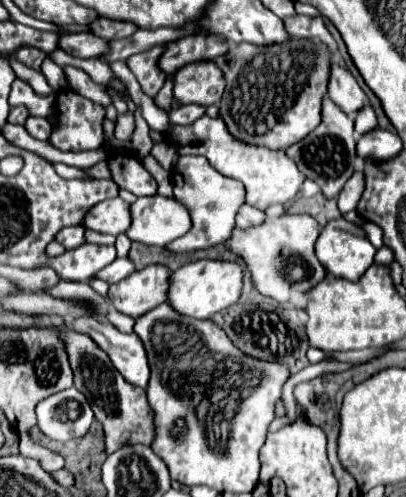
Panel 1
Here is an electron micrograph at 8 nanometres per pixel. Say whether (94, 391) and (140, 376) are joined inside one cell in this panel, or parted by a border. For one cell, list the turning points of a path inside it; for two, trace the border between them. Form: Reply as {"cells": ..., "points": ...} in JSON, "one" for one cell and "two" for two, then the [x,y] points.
{"cells":"two","points":[[63,329],[90,336],[90,339],[93,339],[94,343],[97,343],[98,347],[106,352],[113,366],[129,384],[146,389]]}

